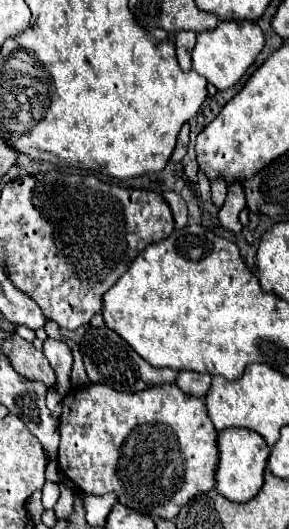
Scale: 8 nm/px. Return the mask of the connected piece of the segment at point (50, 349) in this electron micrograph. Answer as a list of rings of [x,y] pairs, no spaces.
[[[48,338],[44,342],[44,356],[48,358],[52,368],[56,370],[58,394],[66,396],[70,390],[70,370],[72,370],[72,352],[70,352],[68,344],[62,340],[50,340]]]

